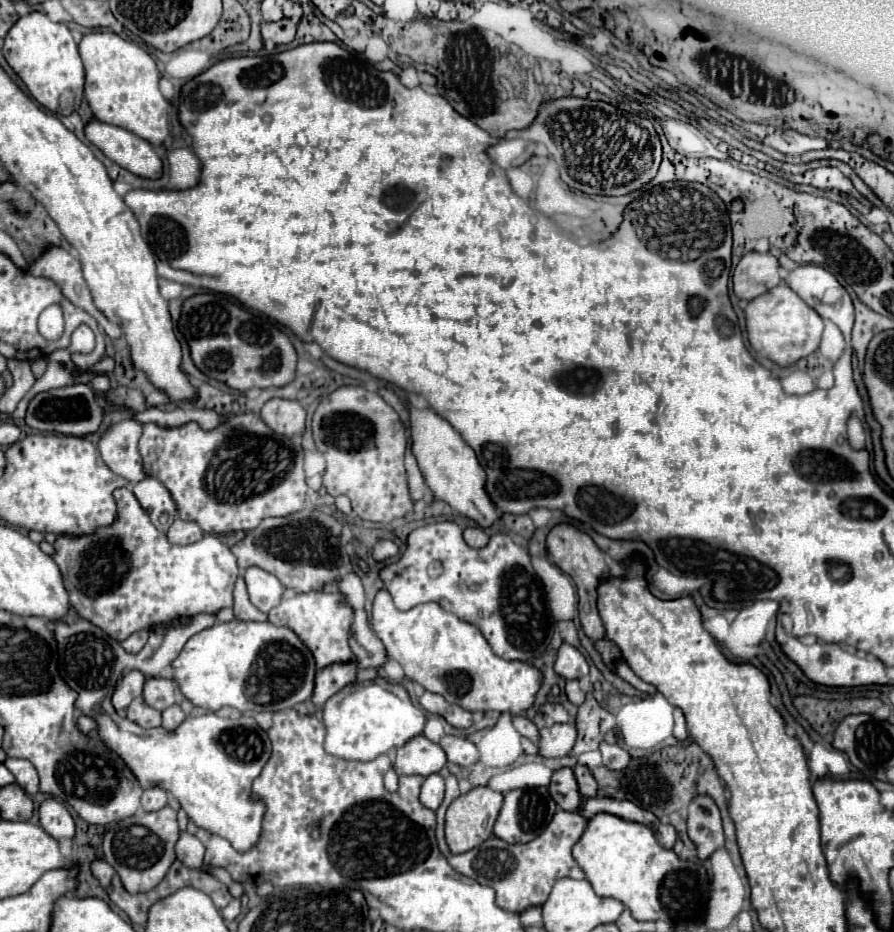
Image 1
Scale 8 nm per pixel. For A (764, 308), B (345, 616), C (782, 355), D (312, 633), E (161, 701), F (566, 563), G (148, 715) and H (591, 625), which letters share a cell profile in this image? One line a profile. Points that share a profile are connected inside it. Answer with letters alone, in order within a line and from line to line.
A C
B D
E
F H
G

